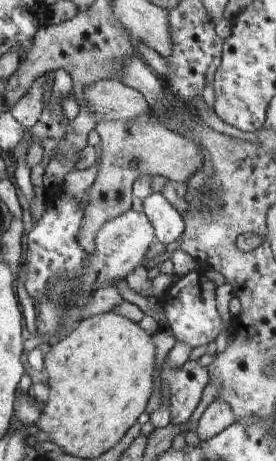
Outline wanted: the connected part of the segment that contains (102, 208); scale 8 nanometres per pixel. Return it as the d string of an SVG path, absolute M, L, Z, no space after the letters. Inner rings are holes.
M153 119L100 120L95 129L100 136L102 154L94 183L89 187L89 204L83 207L79 233L84 235L84 243L86 229L98 231L103 226L102 223L118 218L132 209L133 184L140 177L164 175L172 183L187 183L188 178L203 167L203 155L198 145Z

